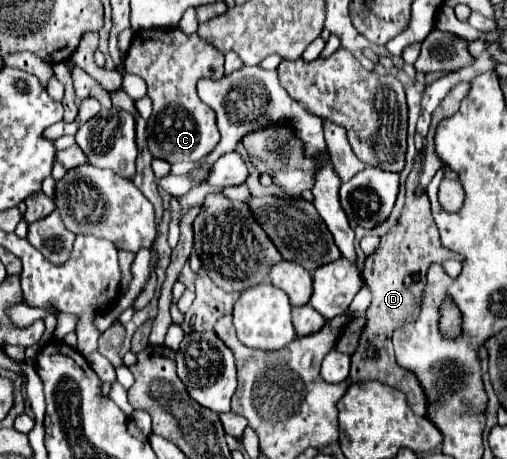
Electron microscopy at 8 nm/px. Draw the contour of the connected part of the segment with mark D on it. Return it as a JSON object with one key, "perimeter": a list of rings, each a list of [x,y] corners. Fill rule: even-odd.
{"perimeter":[[[458,83],[446,99],[438,105],[438,109],[432,113],[432,123],[430,131],[426,135],[426,151],[420,153],[414,159],[414,167],[406,179],[406,203],[402,209],[402,215],[398,219],[398,227],[390,229],[386,235],[380,237],[380,245],[374,249],[372,255],[366,257],[364,269],[362,269],[362,279],[366,287],[372,291],[372,303],[366,311],[366,327],[362,331],[360,343],[356,353],[352,355],[352,371],[350,379],[352,383],[360,381],[380,381],[386,383],[406,395],[406,401],[410,409],[416,415],[424,415],[426,401],[424,401],[424,391],[420,383],[416,381],[414,373],[408,373],[406,369],[400,369],[394,359],[394,349],[392,349],[392,333],[400,325],[412,321],[418,313],[420,307],[420,297],[422,289],[426,283],[426,271],[432,263],[442,263],[444,261],[444,245],[440,243],[440,235],[436,229],[436,223],[430,213],[430,201],[426,195],[426,187],[432,181],[434,173],[438,171],[438,159],[434,153],[434,129],[436,125],[446,117],[454,115],[460,109],[462,99],[468,95],[470,85],[468,83]],[[416,187],[422,187],[422,193],[416,193]]]}

